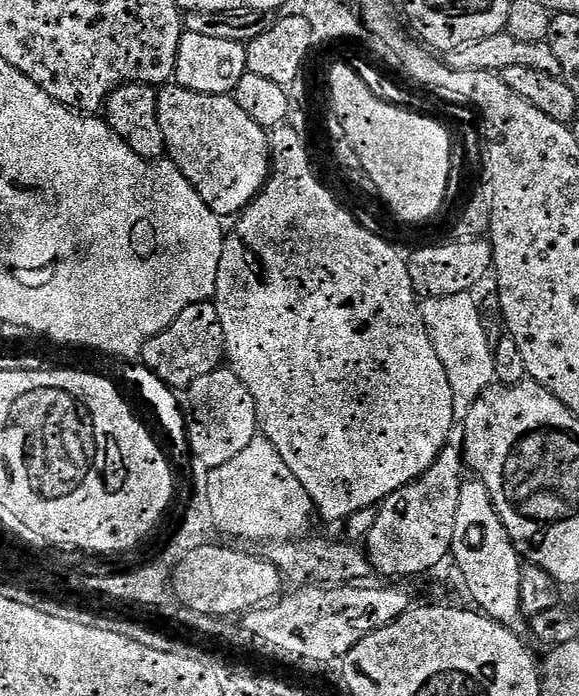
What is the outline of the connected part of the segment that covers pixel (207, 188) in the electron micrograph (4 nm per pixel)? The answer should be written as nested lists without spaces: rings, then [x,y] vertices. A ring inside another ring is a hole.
[[[179,87],[174,89],[168,97],[165,95],[162,100],[162,119],[168,137],[168,148],[170,156],[172,152],[177,166],[180,167],[177,168],[179,175],[196,187],[196,192],[217,216],[227,217],[227,212],[243,213],[265,191],[264,183],[268,180],[268,140],[264,137],[267,136],[265,129],[259,126],[253,127],[251,129],[253,140],[244,140],[241,144],[236,144],[232,135],[243,130],[243,122],[231,120],[228,116],[220,116],[216,108],[204,112],[211,104],[214,104],[213,97],[197,96],[191,88]]]

